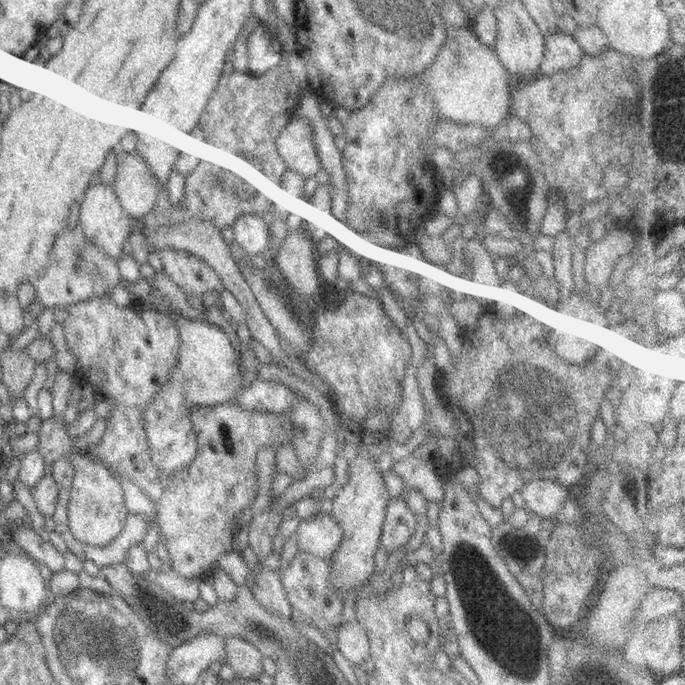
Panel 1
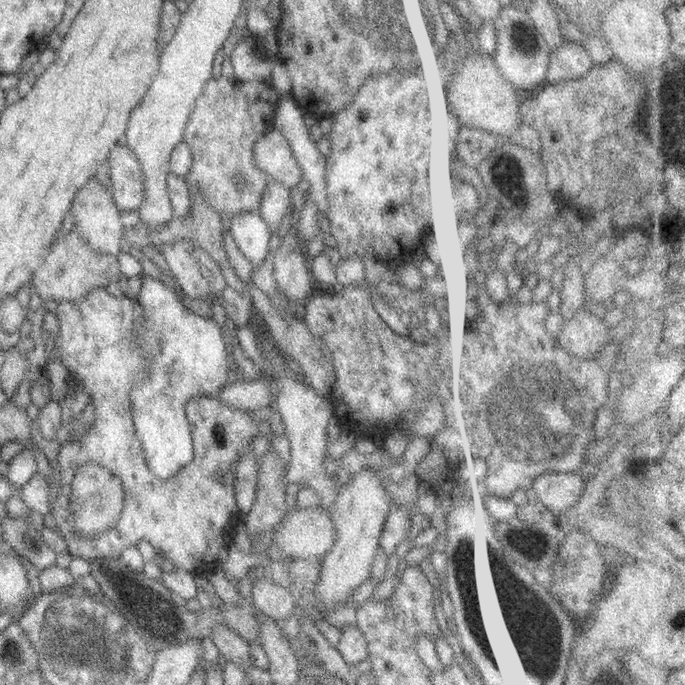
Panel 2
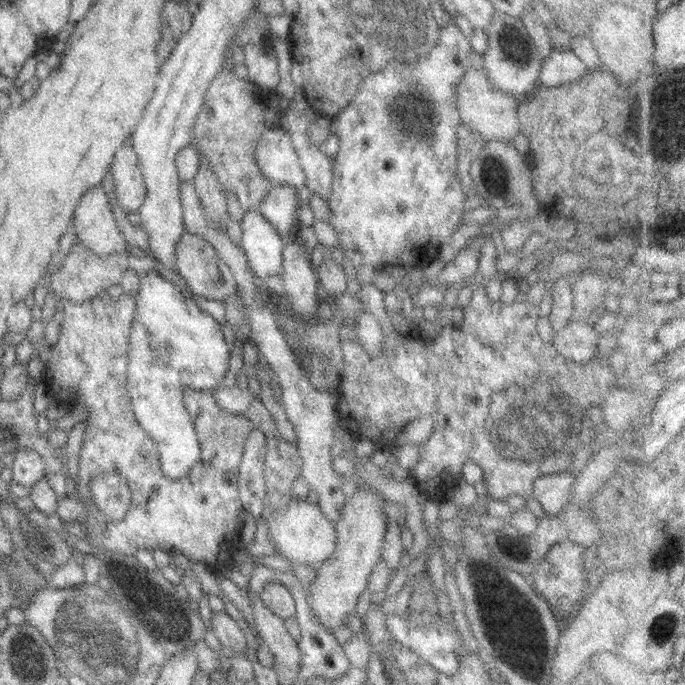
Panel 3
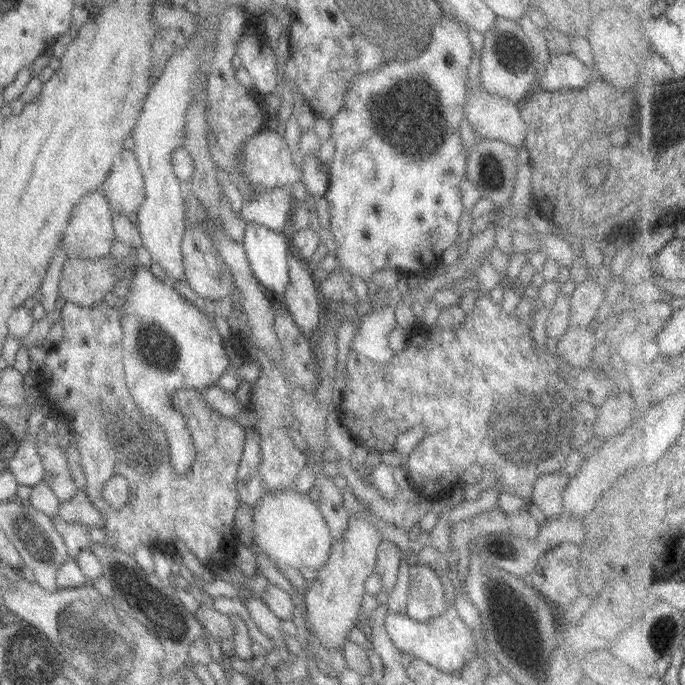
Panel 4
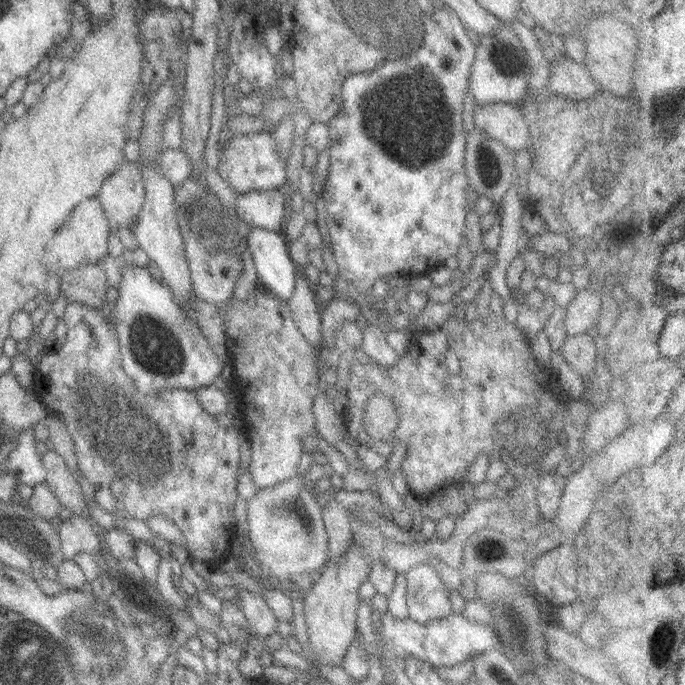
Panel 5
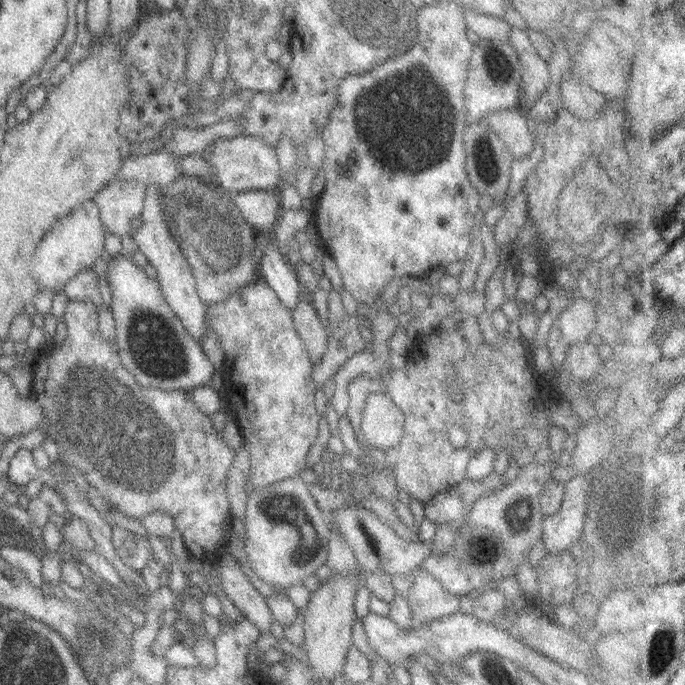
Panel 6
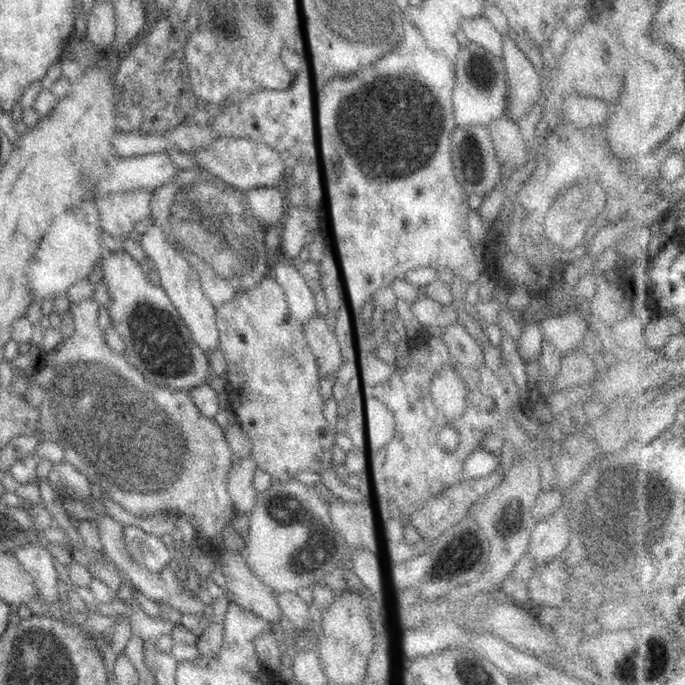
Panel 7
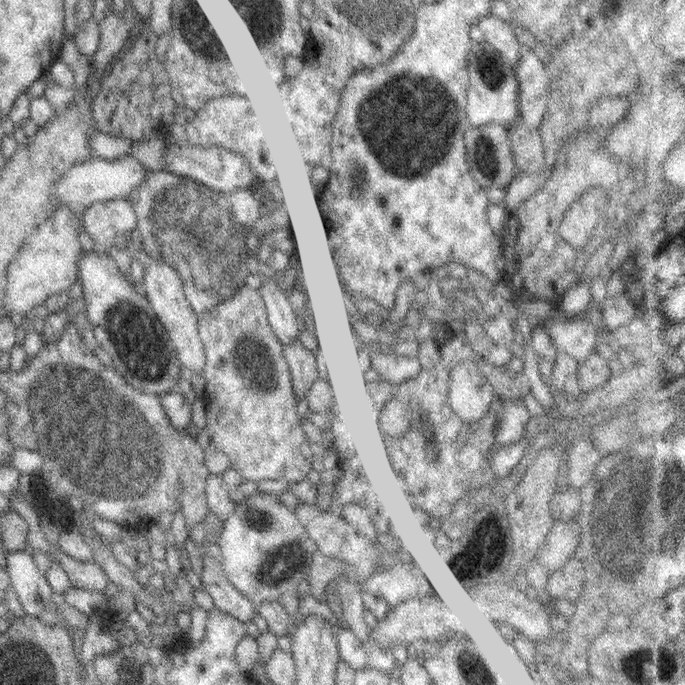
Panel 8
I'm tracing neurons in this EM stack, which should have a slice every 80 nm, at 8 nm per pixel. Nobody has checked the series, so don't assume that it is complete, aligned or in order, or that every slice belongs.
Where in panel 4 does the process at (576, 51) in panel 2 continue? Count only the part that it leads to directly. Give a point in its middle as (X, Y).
(562, 73)

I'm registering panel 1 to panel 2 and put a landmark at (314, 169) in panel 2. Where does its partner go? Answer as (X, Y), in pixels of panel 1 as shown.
(326, 162)

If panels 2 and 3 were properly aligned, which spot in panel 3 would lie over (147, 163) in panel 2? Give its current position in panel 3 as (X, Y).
(155, 162)

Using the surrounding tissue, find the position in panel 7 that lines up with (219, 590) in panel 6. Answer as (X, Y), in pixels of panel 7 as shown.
(229, 589)

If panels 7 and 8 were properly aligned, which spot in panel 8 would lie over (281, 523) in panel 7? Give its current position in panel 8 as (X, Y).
(260, 529)

